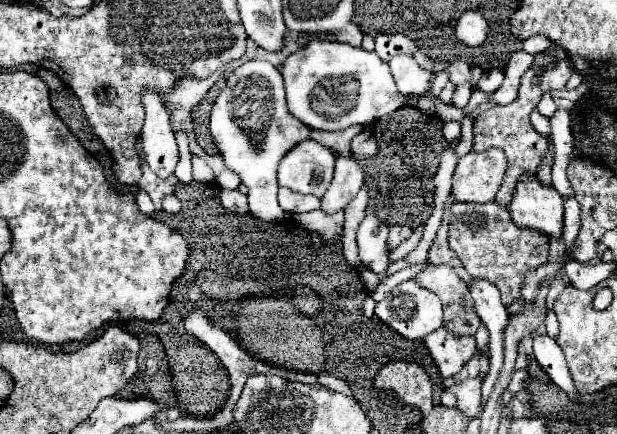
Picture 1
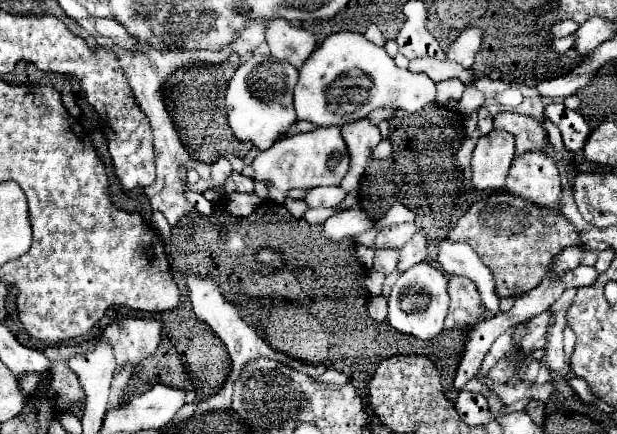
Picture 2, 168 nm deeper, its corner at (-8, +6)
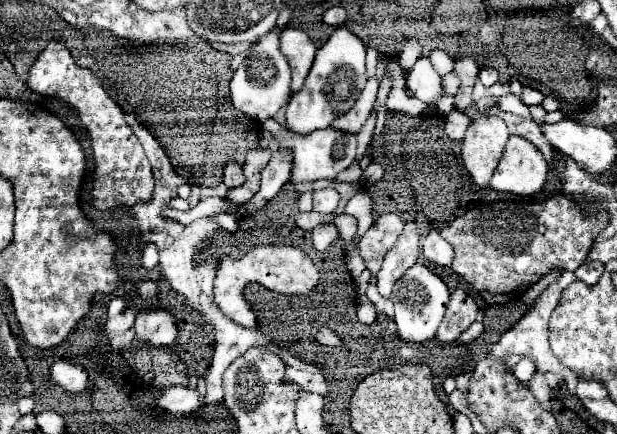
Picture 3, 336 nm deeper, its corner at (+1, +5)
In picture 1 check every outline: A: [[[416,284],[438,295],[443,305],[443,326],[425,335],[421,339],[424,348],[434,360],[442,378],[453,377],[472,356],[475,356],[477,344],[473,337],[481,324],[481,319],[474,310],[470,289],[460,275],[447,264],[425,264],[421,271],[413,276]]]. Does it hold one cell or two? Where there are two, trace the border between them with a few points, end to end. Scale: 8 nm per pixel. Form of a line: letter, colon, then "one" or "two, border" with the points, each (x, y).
A: two, border (442, 326), (455, 335), (469, 335), (472, 337)

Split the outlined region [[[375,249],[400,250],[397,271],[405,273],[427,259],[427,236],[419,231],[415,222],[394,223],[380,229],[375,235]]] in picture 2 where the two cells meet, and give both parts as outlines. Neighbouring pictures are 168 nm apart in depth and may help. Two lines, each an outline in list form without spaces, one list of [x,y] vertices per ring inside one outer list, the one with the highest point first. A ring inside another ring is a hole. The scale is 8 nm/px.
[[[404,221],[402,223],[394,223],[393,225],[390,224],[376,233],[374,247],[380,250],[400,250],[408,242],[408,238],[415,235],[417,231],[418,228],[415,226],[415,222]]]
[[[422,231],[408,238],[408,242],[400,249],[398,256],[397,271],[405,273],[414,265],[419,265],[427,259],[427,236]]]

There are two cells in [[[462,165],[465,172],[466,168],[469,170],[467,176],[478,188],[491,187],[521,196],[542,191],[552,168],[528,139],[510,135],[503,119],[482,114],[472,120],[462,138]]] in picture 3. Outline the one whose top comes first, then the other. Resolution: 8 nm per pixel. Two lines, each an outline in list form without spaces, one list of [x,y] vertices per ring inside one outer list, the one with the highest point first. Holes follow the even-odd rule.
[[[482,115],[475,117],[467,127],[462,138],[463,170],[469,170],[467,176],[473,180],[478,188],[490,187],[490,180],[504,154],[505,146],[510,138],[510,132],[503,119],[497,116]]]
[[[510,135],[490,187],[521,196],[543,190],[552,166],[528,139]]]

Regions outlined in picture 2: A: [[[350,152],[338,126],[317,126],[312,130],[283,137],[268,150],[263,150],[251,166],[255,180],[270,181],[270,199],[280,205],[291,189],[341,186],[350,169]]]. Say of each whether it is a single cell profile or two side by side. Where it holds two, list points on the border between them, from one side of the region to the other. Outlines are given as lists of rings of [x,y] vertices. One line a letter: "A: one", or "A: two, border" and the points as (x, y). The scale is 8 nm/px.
A: one

